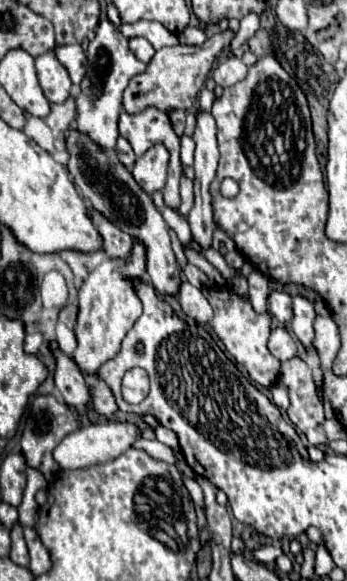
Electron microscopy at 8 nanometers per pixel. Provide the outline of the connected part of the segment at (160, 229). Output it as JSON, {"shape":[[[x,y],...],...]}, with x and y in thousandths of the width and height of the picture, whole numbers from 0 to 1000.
{"shape":[[[207,224],[190,231],[190,255],[202,262],[196,293],[213,299],[219,317],[236,327],[242,348],[254,348],[265,361],[300,368],[334,389],[346,389],[346,396],[415,417],[421,444],[427,444],[427,475],[438,492],[450,496],[450,503],[473,509],[507,509],[524,485],[519,458],[490,423],[490,399],[484,399],[490,392],[473,382],[467,368],[450,361],[432,337],[392,317],[380,299],[352,282],[334,286],[311,265],[300,265],[254,234],[231,231],[225,224]]]}

